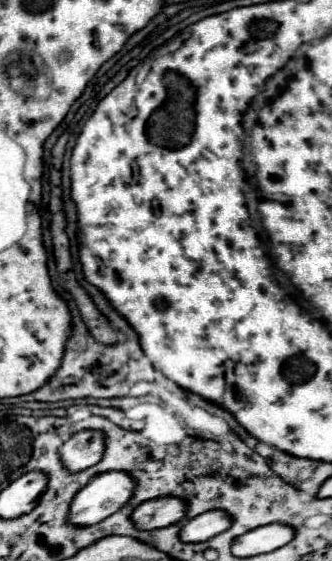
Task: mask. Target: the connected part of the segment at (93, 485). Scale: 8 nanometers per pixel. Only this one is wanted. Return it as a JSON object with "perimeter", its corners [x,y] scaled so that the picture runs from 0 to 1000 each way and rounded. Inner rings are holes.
{"perimeter":[[[310,841],[286,848],[220,888],[208,927],[232,938],[274,938],[364,909],[395,888],[413,856],[389,841]]]}

